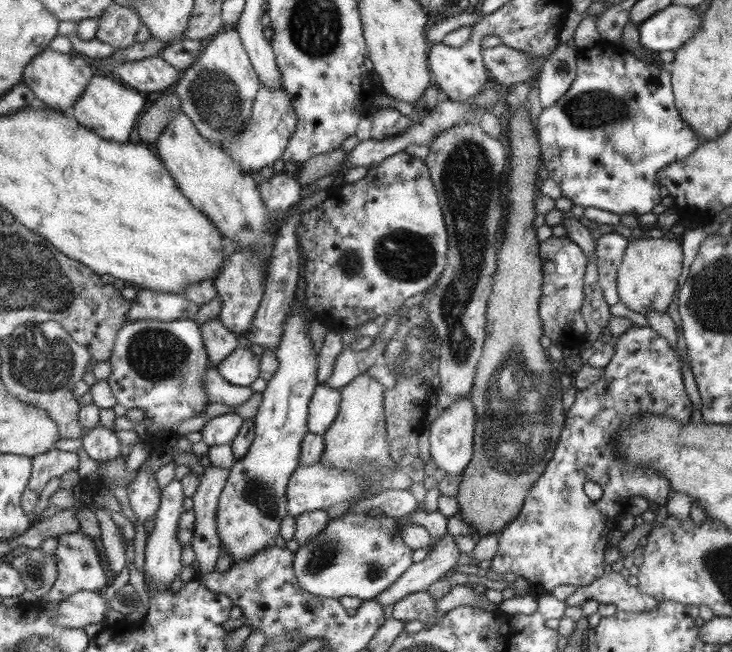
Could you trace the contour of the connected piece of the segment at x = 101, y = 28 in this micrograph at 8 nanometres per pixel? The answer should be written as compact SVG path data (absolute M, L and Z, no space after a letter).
M116 2L100 14L95 39L111 48L127 48L134 44L139 28L139 18L129 7L119 6Z

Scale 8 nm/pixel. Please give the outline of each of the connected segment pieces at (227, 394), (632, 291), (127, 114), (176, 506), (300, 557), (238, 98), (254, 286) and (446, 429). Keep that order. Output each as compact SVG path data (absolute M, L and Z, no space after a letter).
M213 367L205 372L203 389L209 403L219 403L228 407L240 406L253 394L249 387L237 387L225 383Z
M635 233L632 241L626 244L621 262L616 268L616 291L621 304L625 304L629 310L638 312L644 317L653 311L665 311L667 306L669 306L669 302L671 302L671 296L673 296L673 291L675 286L677 286L677 278L679 278L679 273L681 272L683 255L681 254L680 245L675 241L663 238L646 239Z
M97 75L88 82L84 94L78 98L69 114L82 127L96 132L108 142L125 143L143 106L145 106L143 98L137 92L133 92L133 89L127 90L127 88L123 88L122 84L117 84L109 77Z
M172 479L164 488L161 489L161 498L158 510L153 522L151 533L146 536L146 545L144 548L144 567L145 585L147 589L164 589L169 587L174 576L182 569L181 565L181 548L182 544L176 537L177 521L183 514L183 502L181 483Z
M365 513L343 514L340 518L329 519L321 532L299 545L294 554L292 570L296 581L309 594L323 598L355 596L368 601L388 589L411 565L411 550L403 544L403 536L395 520L384 517L382 513L377 516L367 516Z
M232 29L212 36L172 89L179 97L180 112L192 121L203 138L221 147L249 118L259 85L240 36Z
M233 252L232 255L225 257L220 264L220 269L212 278L216 294L222 300L222 307L217 316L225 328L231 329L237 336L251 328L252 318L260 306L261 297L264 294L265 276L262 274L262 258L254 252Z
M469 395L447 401L447 408L440 410L439 414L428 427L430 458L432 458L436 468L445 471L445 475L461 474L473 454L472 439L476 417Z

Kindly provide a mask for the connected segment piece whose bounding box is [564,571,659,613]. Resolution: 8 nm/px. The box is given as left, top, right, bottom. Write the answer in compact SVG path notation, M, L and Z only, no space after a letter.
M614 571L601 575L586 587L577 587L576 591L564 599L564 603L566 606L575 606L589 599L598 603L613 604L616 610L636 613L650 611L659 603L637 587L627 584L625 573Z

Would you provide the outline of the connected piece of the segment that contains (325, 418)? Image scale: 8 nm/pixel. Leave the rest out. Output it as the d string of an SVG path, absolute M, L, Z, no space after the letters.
M317 385L308 404L308 433L322 436L336 418L339 402L339 390Z

